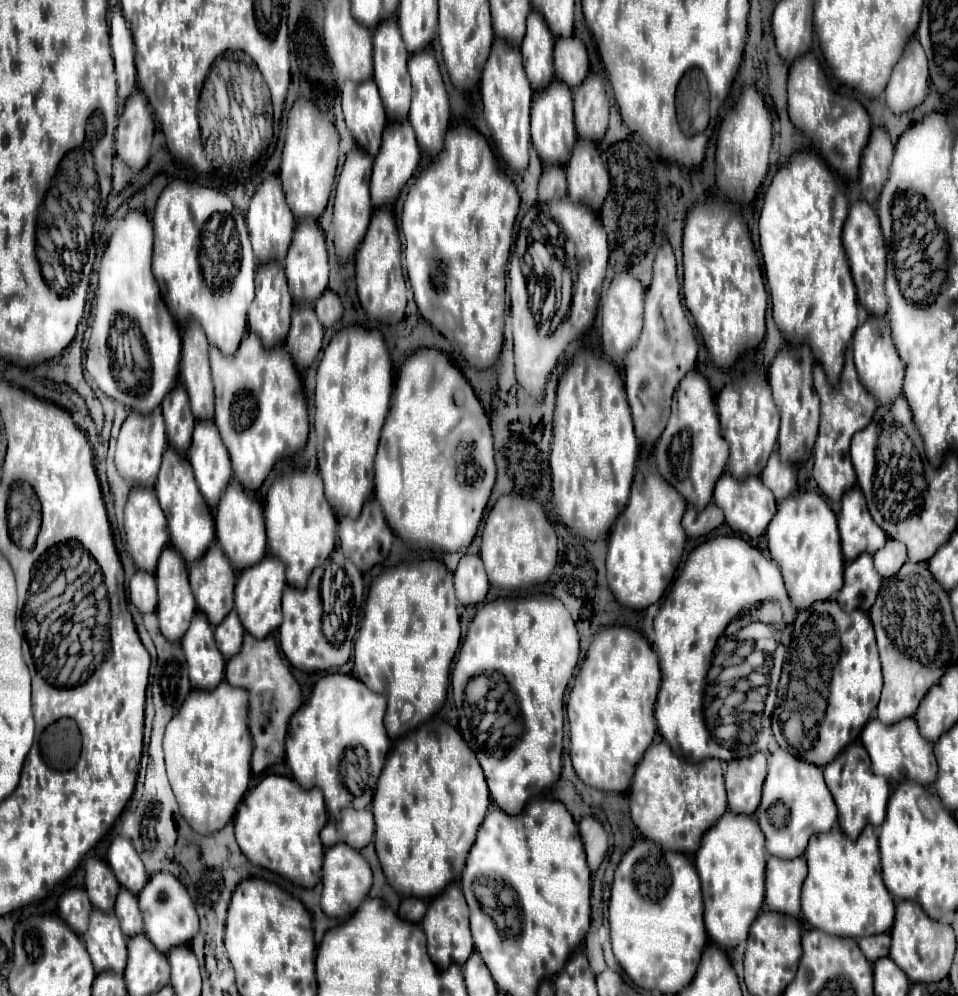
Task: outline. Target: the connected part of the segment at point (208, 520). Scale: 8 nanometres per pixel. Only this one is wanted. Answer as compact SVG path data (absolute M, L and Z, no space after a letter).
M168 447L164 451L160 475L156 481L156 495L160 499L160 507L168 519L168 529L170 529L170 545L180 551L180 555L186 559L186 563L194 563L204 555L204 551L214 543L214 517L210 517L210 509L204 503L204 497L200 495L194 475L192 475L192 465L184 455L180 455L176 449Z

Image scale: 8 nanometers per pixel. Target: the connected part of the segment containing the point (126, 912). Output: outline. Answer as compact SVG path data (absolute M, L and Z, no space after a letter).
M124 887L118 893L114 913L118 915L120 927L122 927L126 937L132 937L132 935L142 931L142 913L138 909L138 897Z

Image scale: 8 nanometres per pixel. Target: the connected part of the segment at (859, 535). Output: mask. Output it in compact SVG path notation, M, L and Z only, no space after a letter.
M850 487L842 497L842 511L838 515L838 529L842 539L842 553L846 559L856 559L860 551L874 553L884 547L888 535L878 527L868 513L866 499L860 487Z

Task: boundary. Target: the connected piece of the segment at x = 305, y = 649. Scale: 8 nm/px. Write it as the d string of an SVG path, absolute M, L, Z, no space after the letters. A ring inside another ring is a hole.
M308 583L303 590L296 587L286 587L283 592L281 609L283 621L278 631L279 648L288 661L302 671L324 671L330 667L342 667L350 657L350 643L340 643L334 647L324 639L322 633L322 611L324 611L324 599L320 599L320 583ZM322 605L322 609L320 609Z

